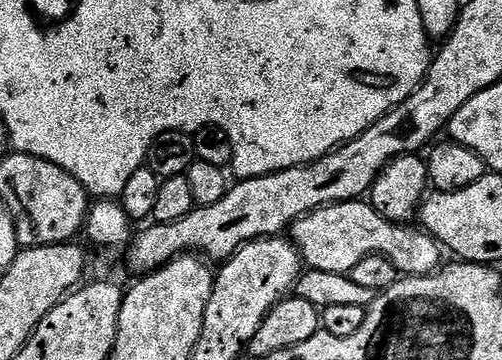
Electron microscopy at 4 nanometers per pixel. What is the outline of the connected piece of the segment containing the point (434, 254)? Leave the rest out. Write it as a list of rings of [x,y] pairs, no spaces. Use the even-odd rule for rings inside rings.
[[[368,201],[336,202],[330,206],[320,206],[317,210],[302,216],[291,227],[291,241],[296,246],[304,265],[311,270],[319,272],[335,272],[336,274],[352,275],[353,269],[372,254],[381,254],[395,264],[398,275],[424,276],[432,274],[442,265],[443,247],[432,234],[425,233],[424,229],[416,228],[409,224],[388,222],[376,208]]]

